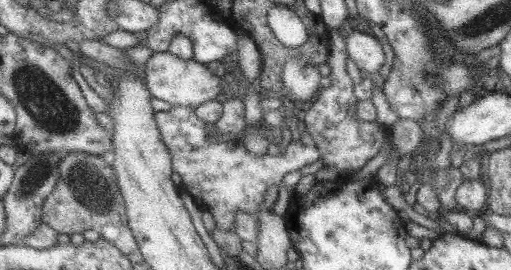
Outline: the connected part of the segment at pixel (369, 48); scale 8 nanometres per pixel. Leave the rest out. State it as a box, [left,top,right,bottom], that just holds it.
[345,29,383,73]

